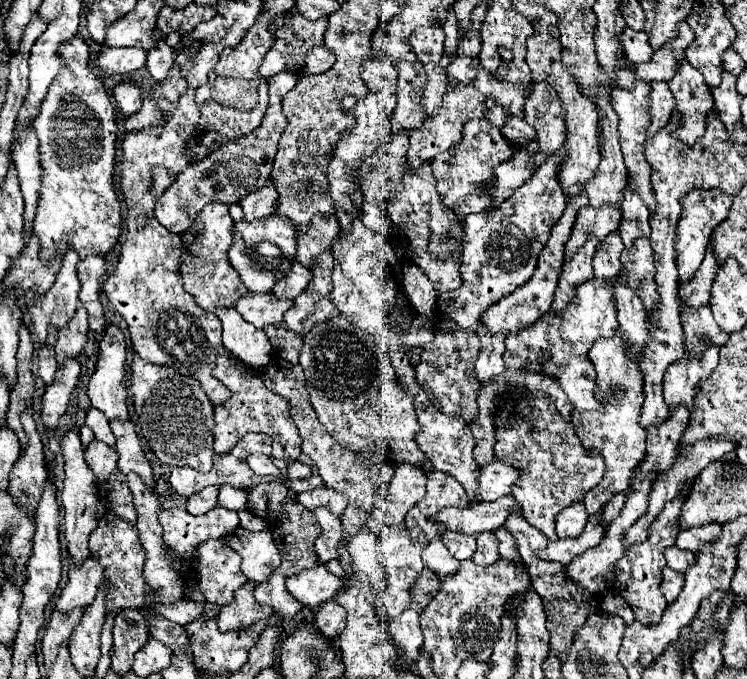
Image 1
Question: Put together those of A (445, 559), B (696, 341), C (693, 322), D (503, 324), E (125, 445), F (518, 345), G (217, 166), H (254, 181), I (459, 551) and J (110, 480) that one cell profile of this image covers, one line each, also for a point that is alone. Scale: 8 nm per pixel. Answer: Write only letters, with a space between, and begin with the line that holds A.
A
B C
D
E
F
G H
I
J

